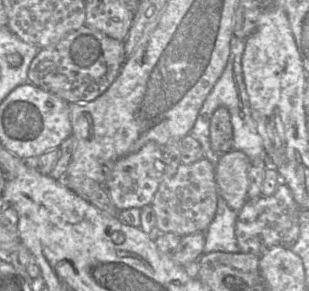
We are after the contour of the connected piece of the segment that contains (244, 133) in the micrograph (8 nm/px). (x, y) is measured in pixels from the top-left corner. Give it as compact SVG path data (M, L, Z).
M233 36L231 41L231 52L227 65L221 77L204 101L190 135L192 135L200 143L200 145L202 145L201 147L208 151L209 146L211 145L210 118L217 108L226 107L230 113L231 124L233 127L233 148L244 152L250 157L251 160L267 160L263 139L258 132L257 124L252 116L250 101L243 77L242 56L245 49L245 39Z

